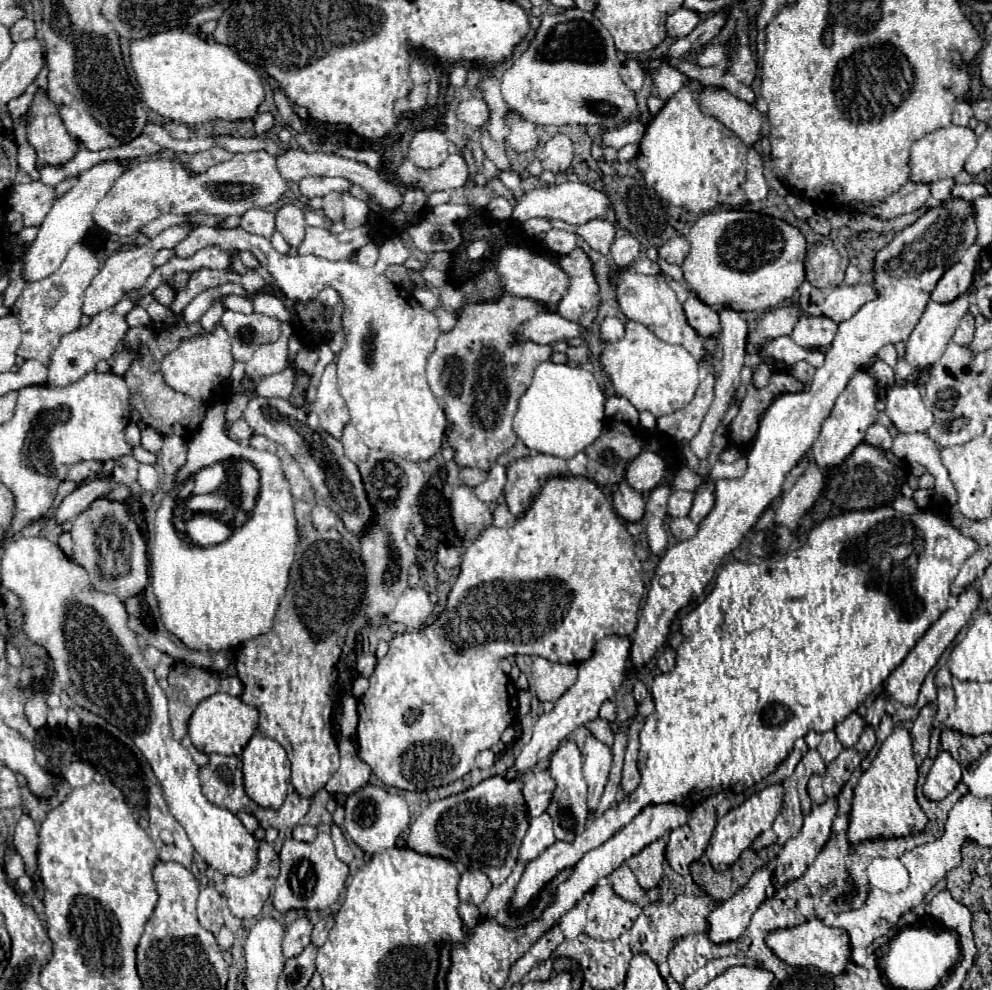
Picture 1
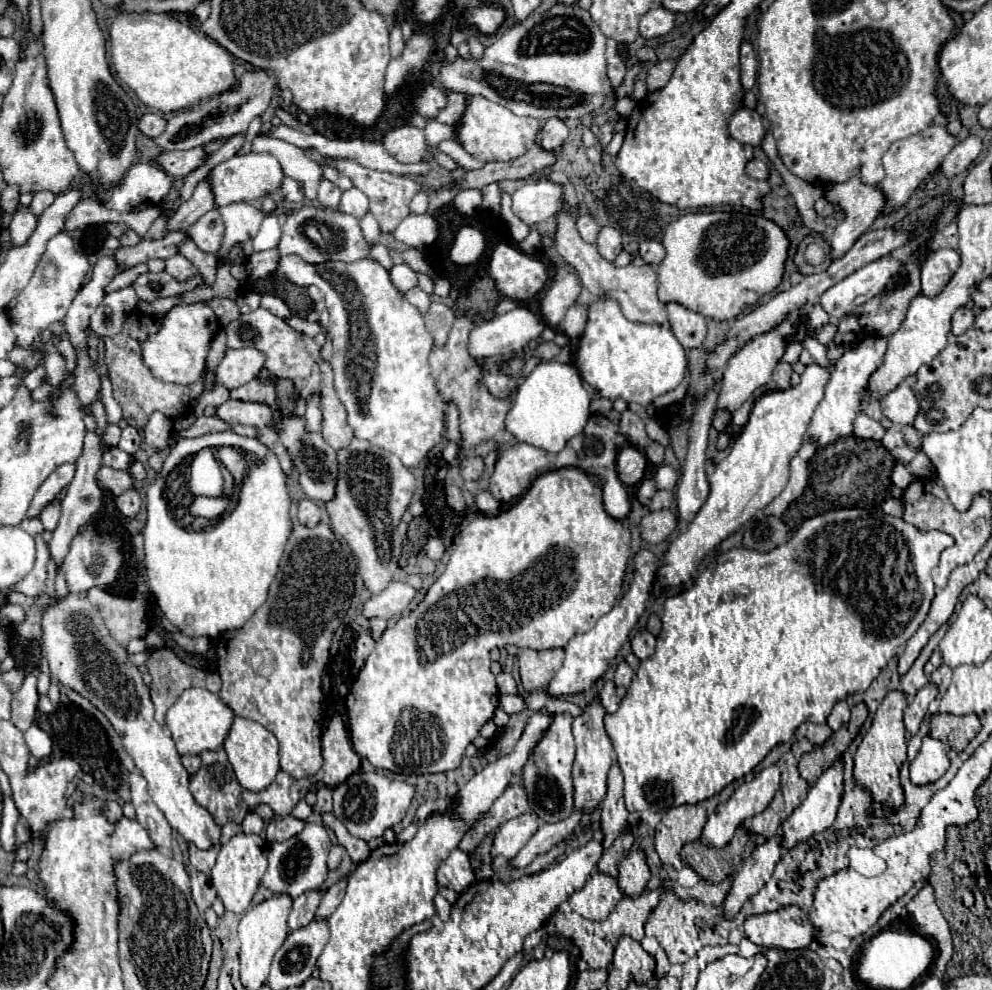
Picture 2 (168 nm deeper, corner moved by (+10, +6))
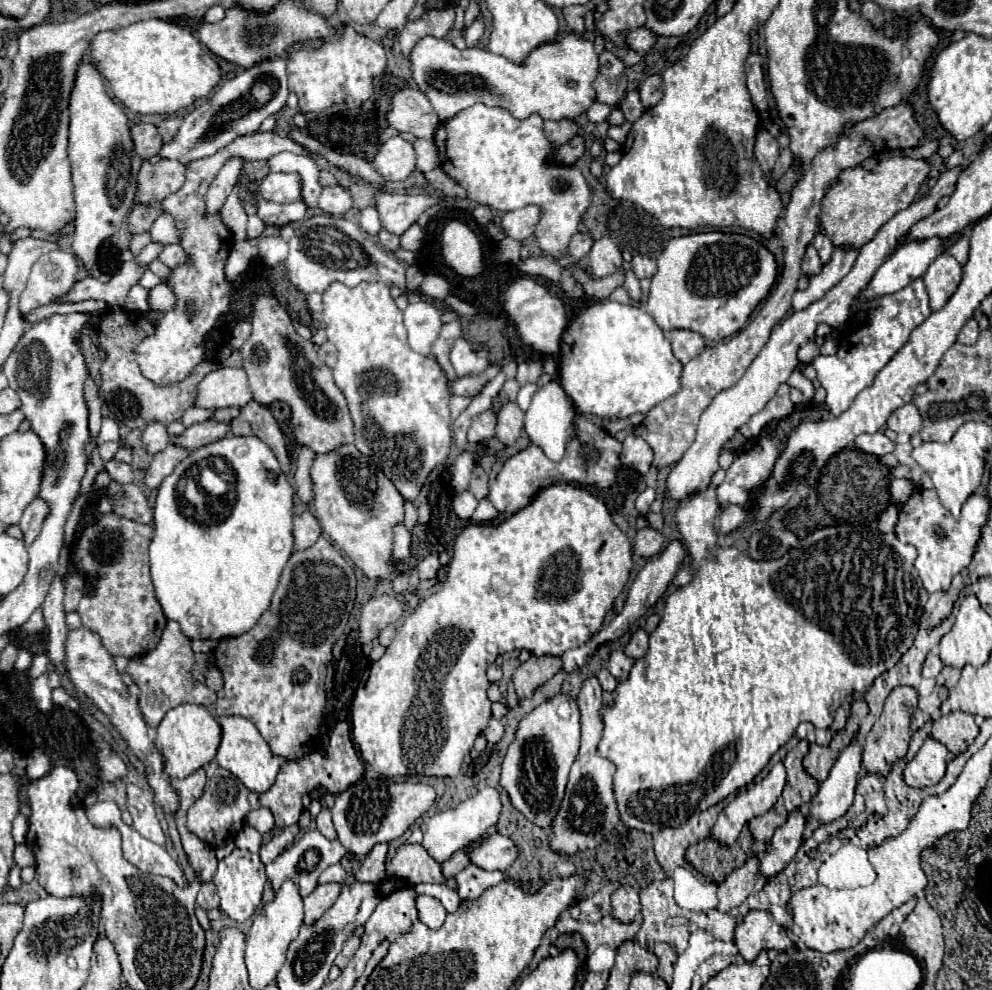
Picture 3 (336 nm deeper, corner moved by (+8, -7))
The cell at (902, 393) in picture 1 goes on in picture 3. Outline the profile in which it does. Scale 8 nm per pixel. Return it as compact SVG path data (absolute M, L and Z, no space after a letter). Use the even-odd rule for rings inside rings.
M906 403L888 417L886 425L888 425L888 429L892 429L896 433L914 435L922 429L922 417L920 417L918 409L914 407L914 403Z

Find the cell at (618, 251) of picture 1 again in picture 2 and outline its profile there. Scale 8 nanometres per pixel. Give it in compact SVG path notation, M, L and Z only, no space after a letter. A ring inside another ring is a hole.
M606 226L606 228L600 230L596 246L598 246L600 254L602 254L606 260L612 262L612 260L622 252L622 236L620 236L618 230Z

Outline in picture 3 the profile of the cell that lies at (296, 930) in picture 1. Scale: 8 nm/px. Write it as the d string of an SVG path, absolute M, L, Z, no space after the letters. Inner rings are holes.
M326 883L318 885L310 895L304 897L304 923L312 925L324 911L332 907L332 903L338 899L342 885L340 883Z

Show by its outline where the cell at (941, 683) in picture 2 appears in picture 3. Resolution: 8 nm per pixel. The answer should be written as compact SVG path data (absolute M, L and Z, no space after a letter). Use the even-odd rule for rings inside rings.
M946 665L946 667L940 671L940 675L936 677L938 685L944 685L944 687L948 687L948 689L952 689L952 687L958 683L958 679L960 679L960 669L948 667L948 665Z

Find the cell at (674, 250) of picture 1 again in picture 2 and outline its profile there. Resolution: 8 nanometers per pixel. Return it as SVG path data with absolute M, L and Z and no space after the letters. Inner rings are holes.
M646 240L640 244L640 256L652 264L652 266L658 266L662 262L662 258L666 256L666 248L662 246L662 242L656 242L656 240Z

